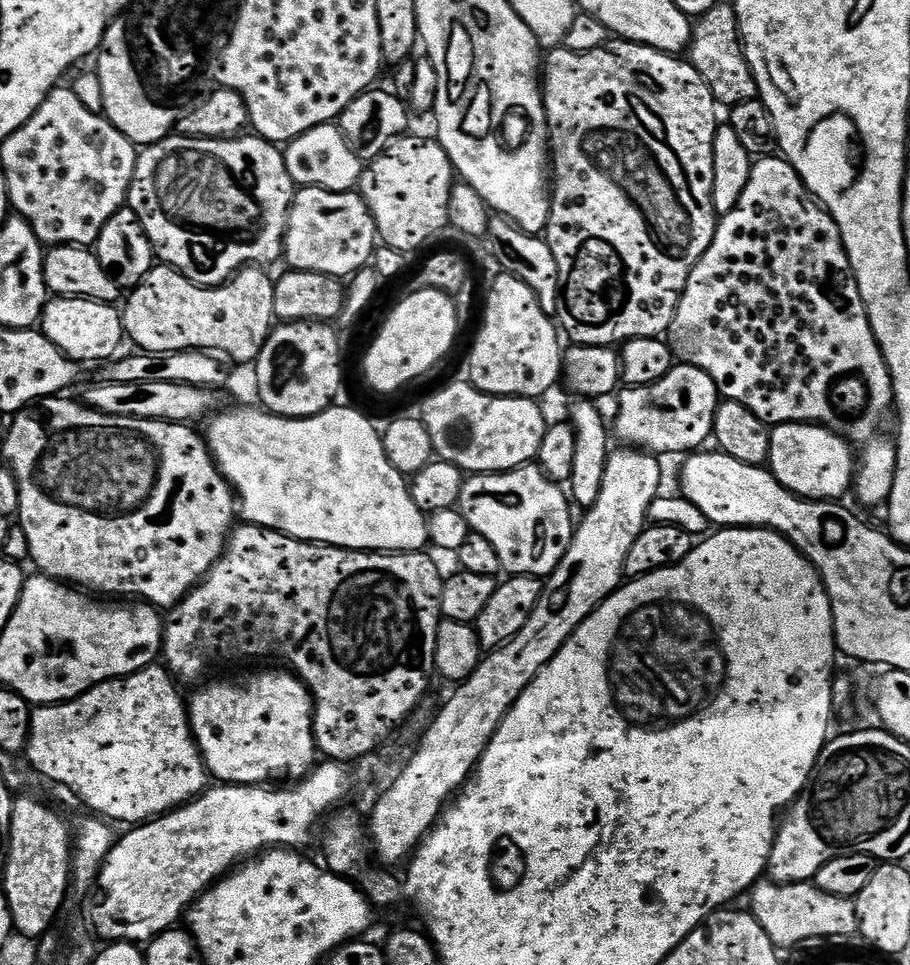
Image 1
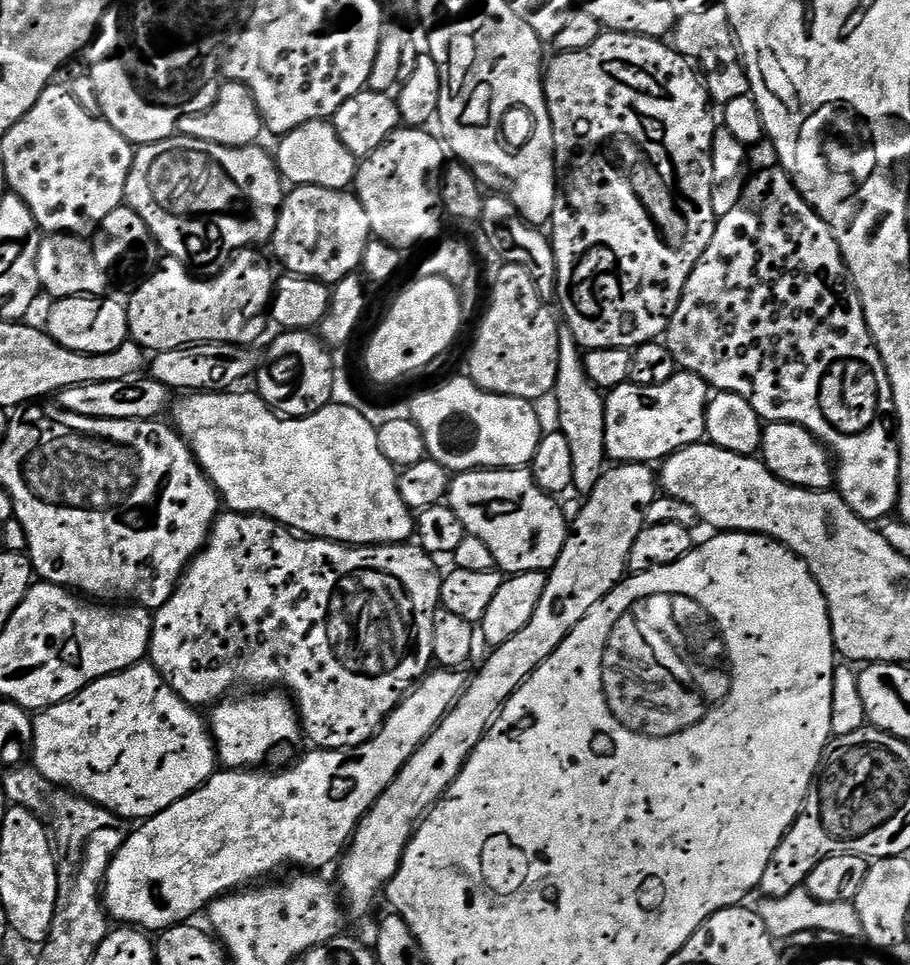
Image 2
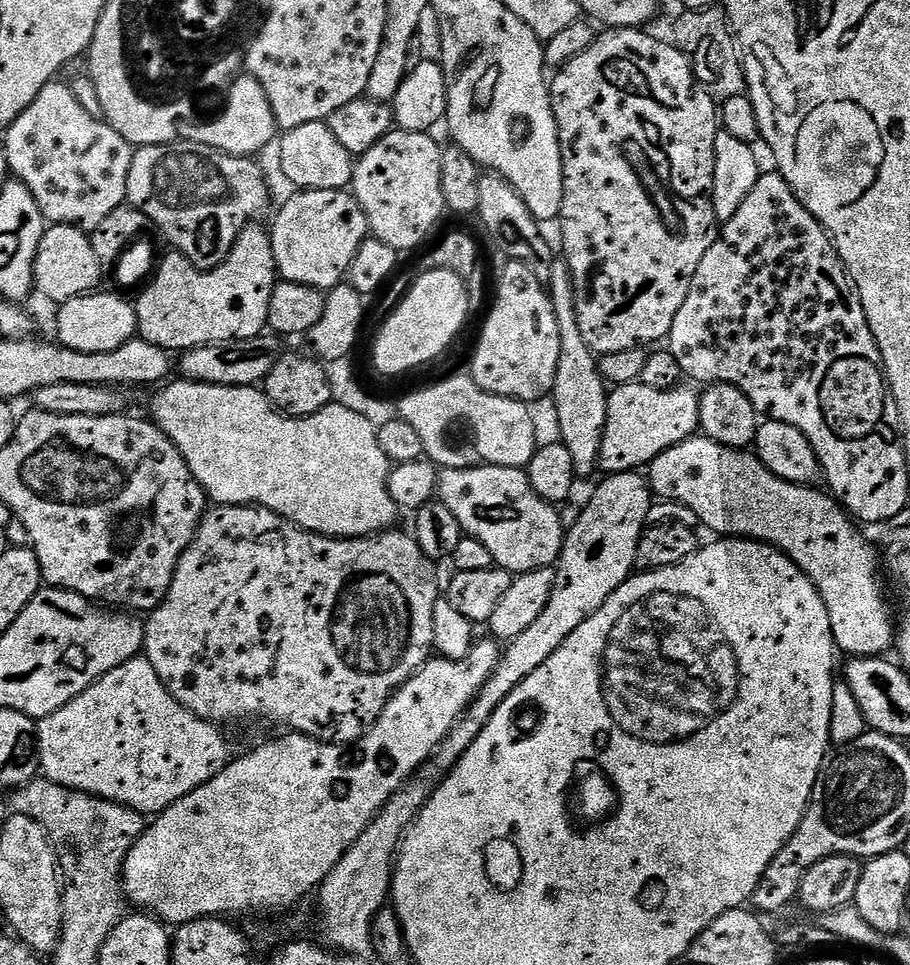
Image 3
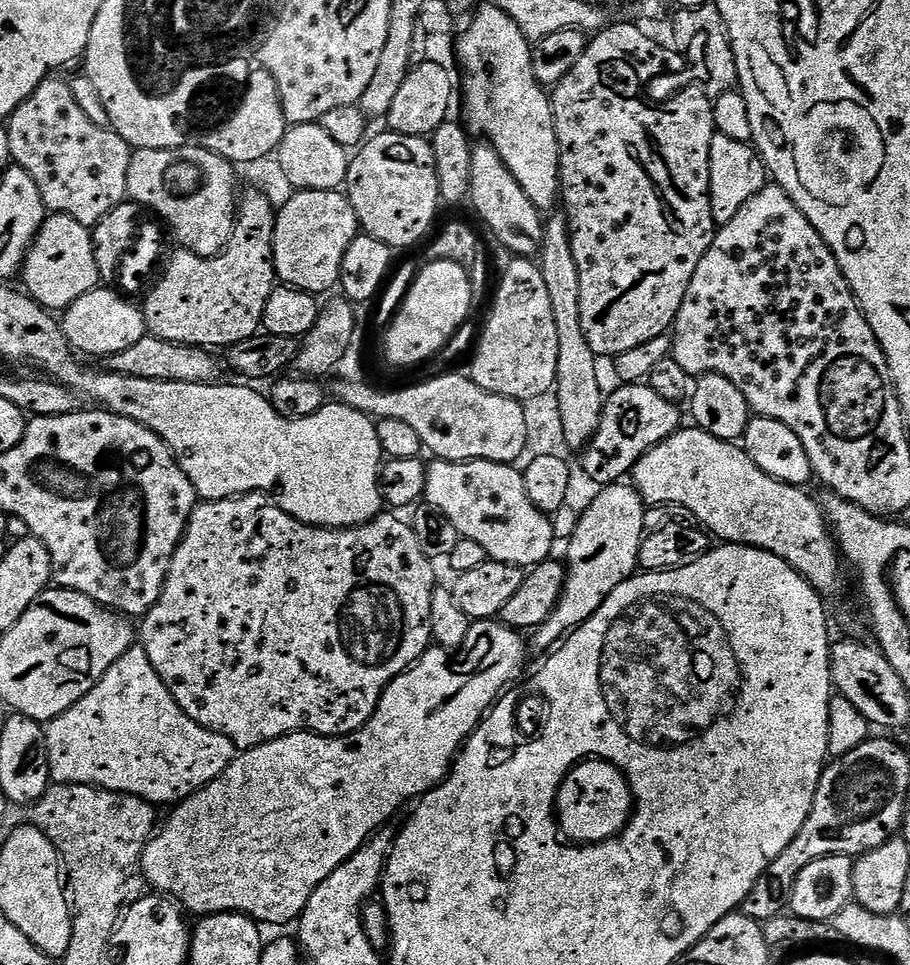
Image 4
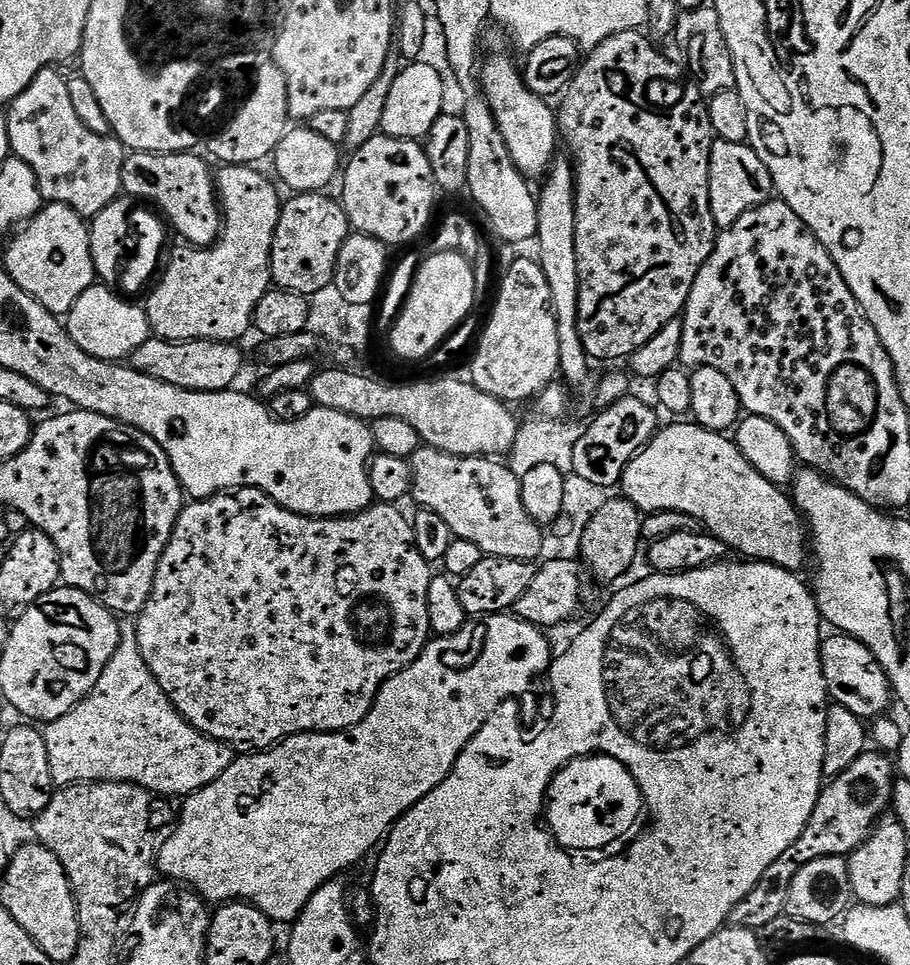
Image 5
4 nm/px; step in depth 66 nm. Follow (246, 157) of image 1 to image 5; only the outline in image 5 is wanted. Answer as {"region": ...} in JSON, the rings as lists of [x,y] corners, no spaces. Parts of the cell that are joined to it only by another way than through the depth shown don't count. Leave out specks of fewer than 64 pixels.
{"region":[[[132,152],[124,161],[122,170],[123,191],[141,201],[149,200],[164,211],[164,216],[176,227],[180,236],[185,236],[189,245],[206,248],[216,243],[222,231],[222,209],[218,203],[218,189],[214,183],[213,169],[208,169],[209,161],[191,152]]]}

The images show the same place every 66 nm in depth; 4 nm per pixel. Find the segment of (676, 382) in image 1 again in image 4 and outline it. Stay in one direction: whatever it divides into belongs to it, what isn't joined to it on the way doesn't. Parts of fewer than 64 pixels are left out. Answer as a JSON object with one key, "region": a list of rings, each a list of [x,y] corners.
{"region":[[[647,383],[626,384],[617,389],[605,399],[598,430],[591,445],[582,452],[582,468],[602,485],[623,481],[651,448],[671,438],[682,427],[681,405],[671,404],[662,394],[654,394]]]}

